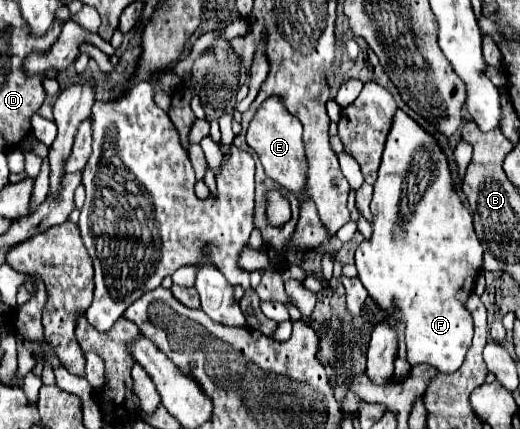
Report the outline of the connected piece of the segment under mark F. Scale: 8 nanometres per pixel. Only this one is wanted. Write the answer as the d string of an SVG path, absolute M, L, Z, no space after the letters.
M401 109L395 113L393 127L385 143L371 213L373 237L363 241L355 253L355 265L363 287L369 297L381 305L385 315L405 321L407 361L411 365L425 363L435 367L439 373L455 373L461 367L473 337L473 319L463 307L463 301L471 295L473 283L481 273L483 247L473 231L471 213L461 205L455 191L447 157L437 141Z

